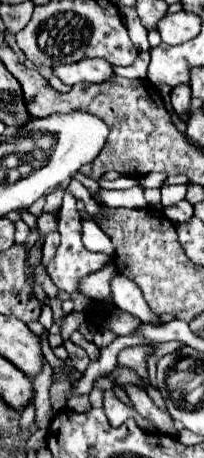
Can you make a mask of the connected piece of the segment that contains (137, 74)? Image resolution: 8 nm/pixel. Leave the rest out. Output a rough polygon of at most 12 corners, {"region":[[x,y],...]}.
{"region":[[149,51],[140,52],[131,66],[113,66],[117,76],[145,79]]}

